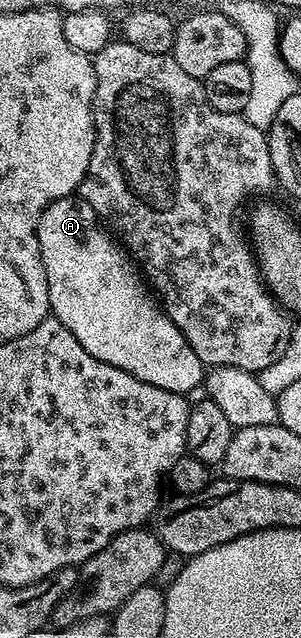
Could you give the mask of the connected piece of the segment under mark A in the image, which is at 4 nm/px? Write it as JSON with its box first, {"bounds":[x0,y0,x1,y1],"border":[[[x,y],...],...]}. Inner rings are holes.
{"bounds":[36,195,205,395],"border":[[[79,195],[52,201],[46,211],[42,211],[36,234],[42,255],[42,267],[46,271],[51,316],[57,317],[64,324],[66,331],[70,331],[70,335],[74,335],[74,339],[82,343],[87,353],[94,355],[94,359],[110,363],[110,367],[118,367],[154,387],[162,387],[166,391],[181,395],[189,395],[199,385],[201,388],[205,384],[205,365],[198,359],[198,355],[194,355],[182,331],[178,331],[176,324],[164,312],[161,302],[146,284],[133,258],[126,252],[123,244],[105,228],[90,203],[86,203]]]}

